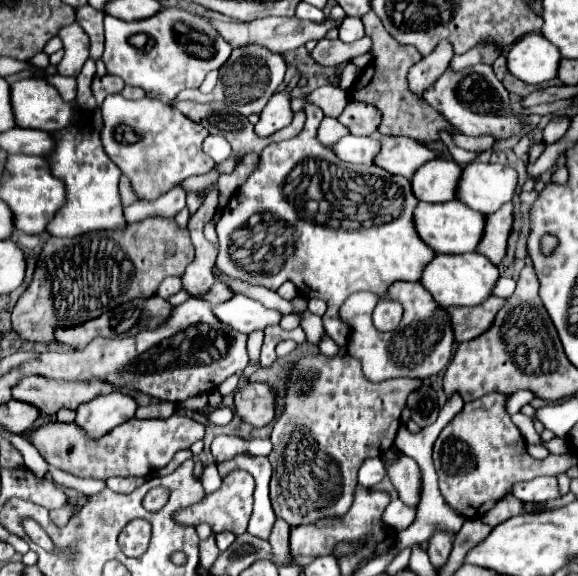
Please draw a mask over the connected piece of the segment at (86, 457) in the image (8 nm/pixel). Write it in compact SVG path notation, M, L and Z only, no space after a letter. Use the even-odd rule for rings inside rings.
M174 414L168 420L126 420L116 426L114 432L104 434L100 440L88 440L76 422L46 422L32 430L30 440L42 454L42 458L78 478L112 478L112 476L150 476L152 472L164 468L178 450L190 448L196 440L202 440L204 426L192 418Z

